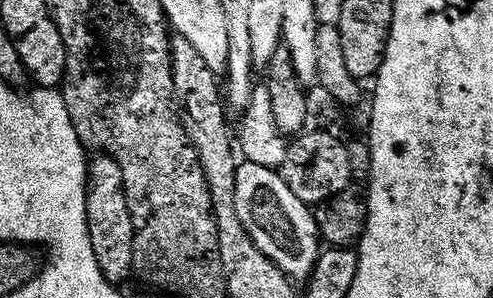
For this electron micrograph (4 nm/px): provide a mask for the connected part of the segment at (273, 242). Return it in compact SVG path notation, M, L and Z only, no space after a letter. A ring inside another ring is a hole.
M240 163L235 170L235 209L249 238L292 281L306 282L319 261L321 237L314 211L283 181L276 169Z

